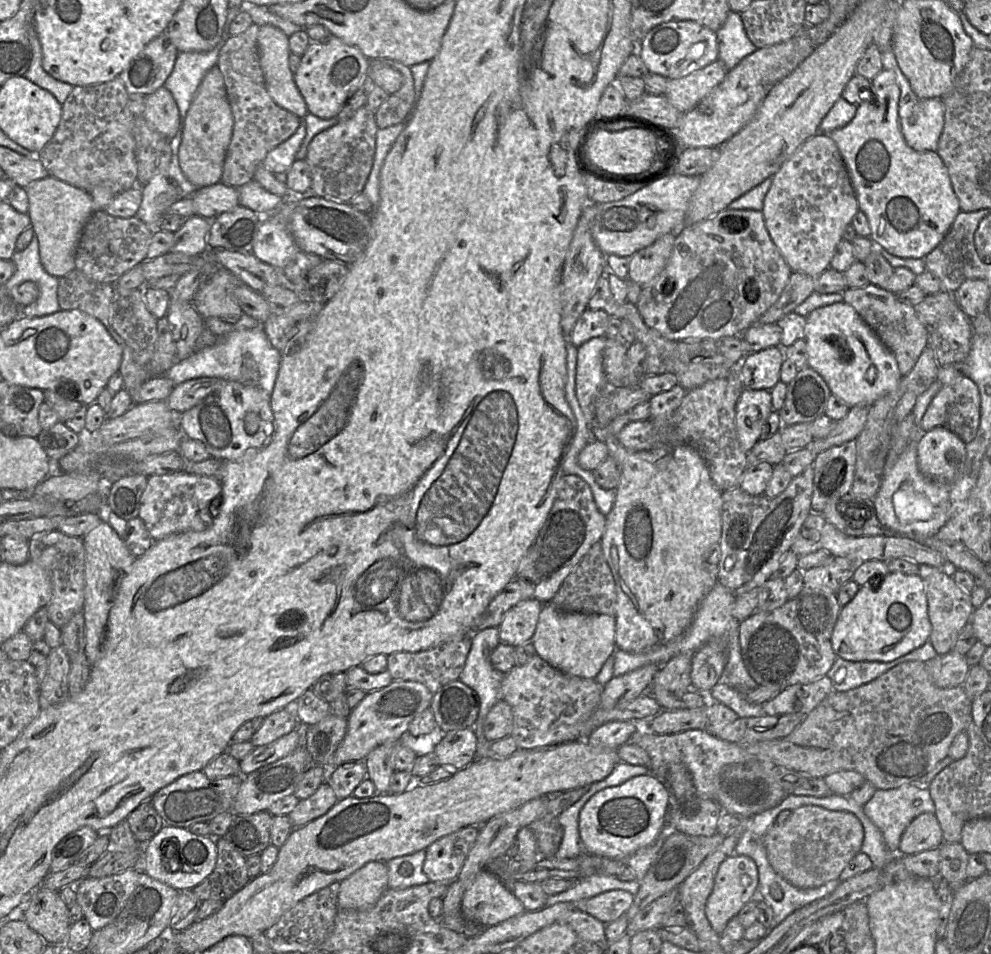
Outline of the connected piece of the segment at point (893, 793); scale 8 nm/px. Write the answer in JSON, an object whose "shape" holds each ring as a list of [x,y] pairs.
{"shape":[[[905,784],[897,788],[876,790],[874,795],[862,806],[865,815],[879,828],[888,849],[896,853],[900,837],[909,823],[922,813],[934,814],[935,806],[928,788]]]}

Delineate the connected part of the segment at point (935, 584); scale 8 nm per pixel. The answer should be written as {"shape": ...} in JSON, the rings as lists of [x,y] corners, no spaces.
{"shape":[[[926,564],[919,565],[918,575],[921,577],[927,598],[928,617],[931,623],[929,640],[936,652],[936,655],[944,655],[952,650],[957,637],[970,621],[973,613],[971,595],[963,592],[954,582],[952,569],[935,568]]]}

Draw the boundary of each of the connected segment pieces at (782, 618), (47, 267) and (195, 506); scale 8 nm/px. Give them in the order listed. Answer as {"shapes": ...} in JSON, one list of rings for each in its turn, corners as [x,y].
{"shapes":[[[[803,586],[800,593],[770,612],[755,611],[739,622],[738,638],[743,663],[756,686],[780,686],[811,683],[827,674],[837,656],[831,646],[831,634],[841,606],[836,594],[824,588]]],[[[52,175],[33,181],[26,187],[29,200],[28,215],[31,227],[39,242],[39,254],[44,270],[51,276],[61,278],[75,269],[75,258],[83,228],[90,216],[98,210],[90,194]]],[[[183,470],[151,475],[141,497],[138,517],[144,522],[154,542],[187,531],[205,531],[213,524],[215,506],[221,494],[222,487],[217,478],[190,474]]]]}

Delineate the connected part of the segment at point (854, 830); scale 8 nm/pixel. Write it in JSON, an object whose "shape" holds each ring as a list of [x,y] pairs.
{"shape":[[[804,805],[793,811],[783,811],[763,836],[763,845],[772,869],[786,883],[799,889],[813,889],[838,880],[841,872],[859,852],[864,838],[862,823],[848,811],[832,811],[820,806]]]}

